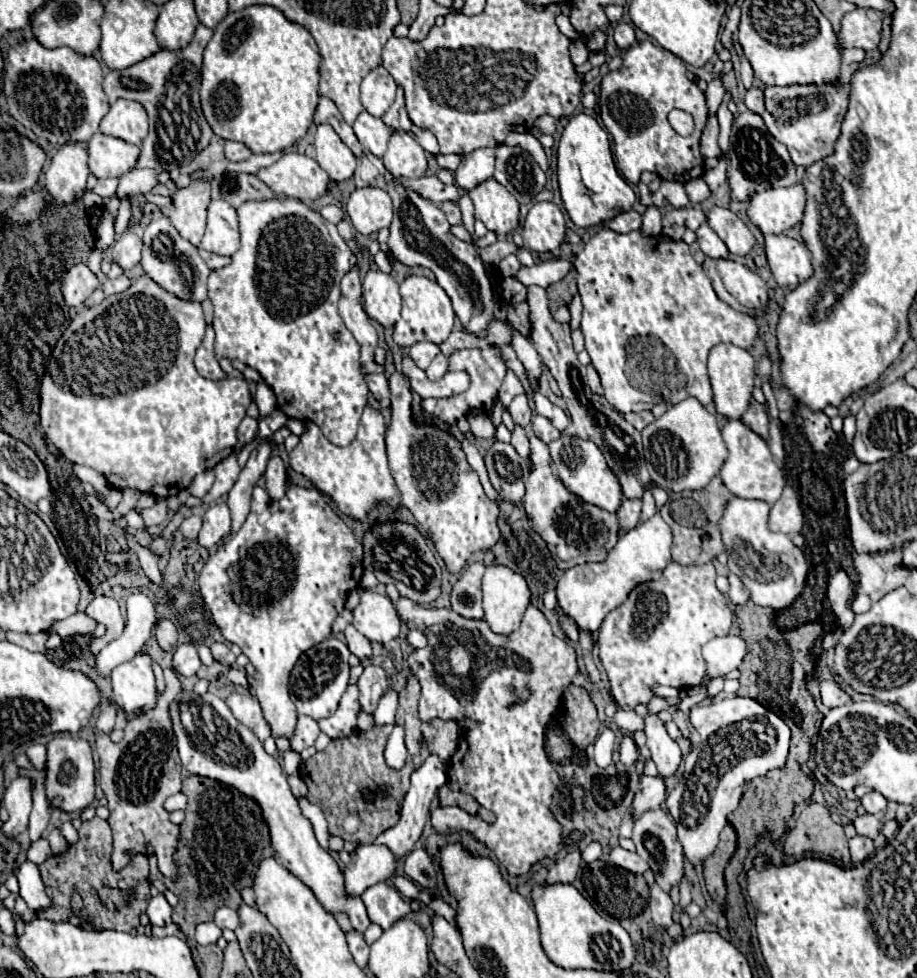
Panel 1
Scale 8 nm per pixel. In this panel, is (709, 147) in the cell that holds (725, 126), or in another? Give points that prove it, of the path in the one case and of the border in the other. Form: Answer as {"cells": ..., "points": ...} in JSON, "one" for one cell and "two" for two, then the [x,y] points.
{"cells":"two","points":[[717,115],[718,122],[720,125],[718,143],[721,144],[721,150],[724,156]]}

